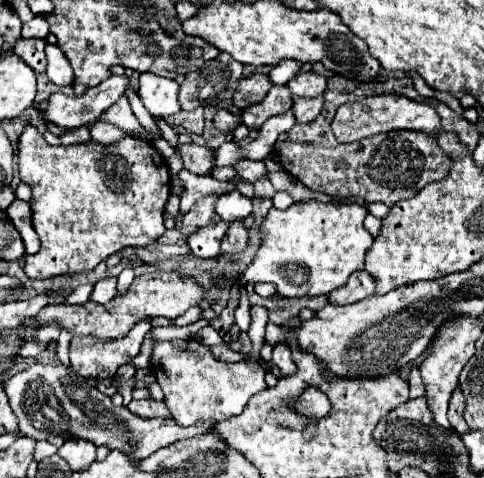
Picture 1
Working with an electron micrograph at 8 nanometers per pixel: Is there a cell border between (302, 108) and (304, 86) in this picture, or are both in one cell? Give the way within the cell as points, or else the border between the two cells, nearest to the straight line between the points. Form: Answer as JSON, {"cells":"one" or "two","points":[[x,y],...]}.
{"cells":"two","points":[[292,95],[305,97],[308,99],[323,96]]}

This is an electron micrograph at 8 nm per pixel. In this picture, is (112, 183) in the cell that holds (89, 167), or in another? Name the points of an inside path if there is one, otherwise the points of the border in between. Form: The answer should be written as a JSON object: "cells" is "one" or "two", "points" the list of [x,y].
{"cells":"one","points":[[99,175]]}

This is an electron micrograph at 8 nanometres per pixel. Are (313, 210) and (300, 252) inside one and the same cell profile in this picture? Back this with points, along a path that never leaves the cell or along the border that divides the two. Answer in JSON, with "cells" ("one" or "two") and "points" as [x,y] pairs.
{"cells":"one","points":[[304,231]]}

